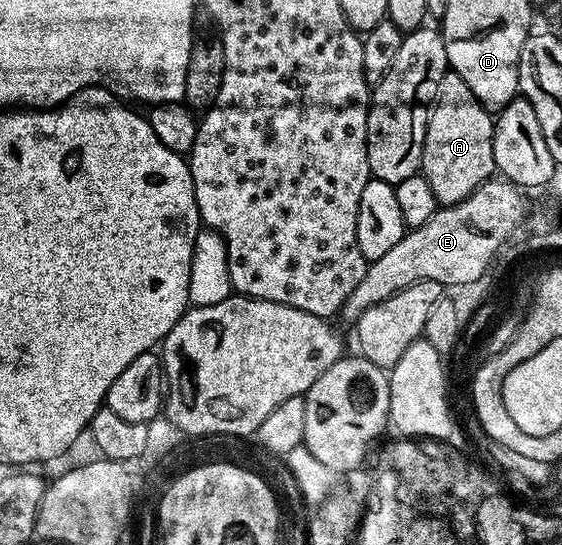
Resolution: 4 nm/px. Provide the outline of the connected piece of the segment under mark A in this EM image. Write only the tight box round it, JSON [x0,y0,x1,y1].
[421,69,496,207]

